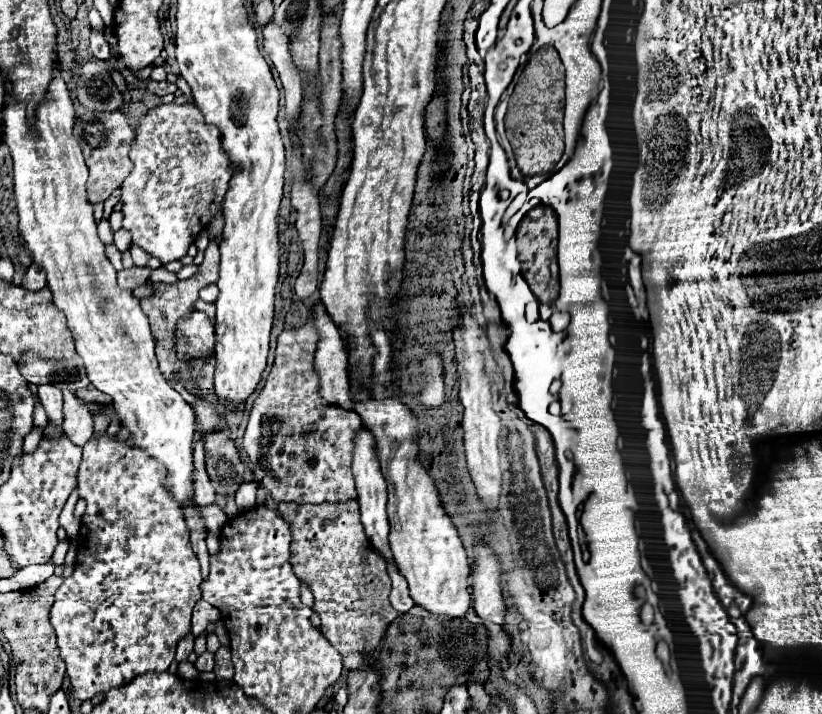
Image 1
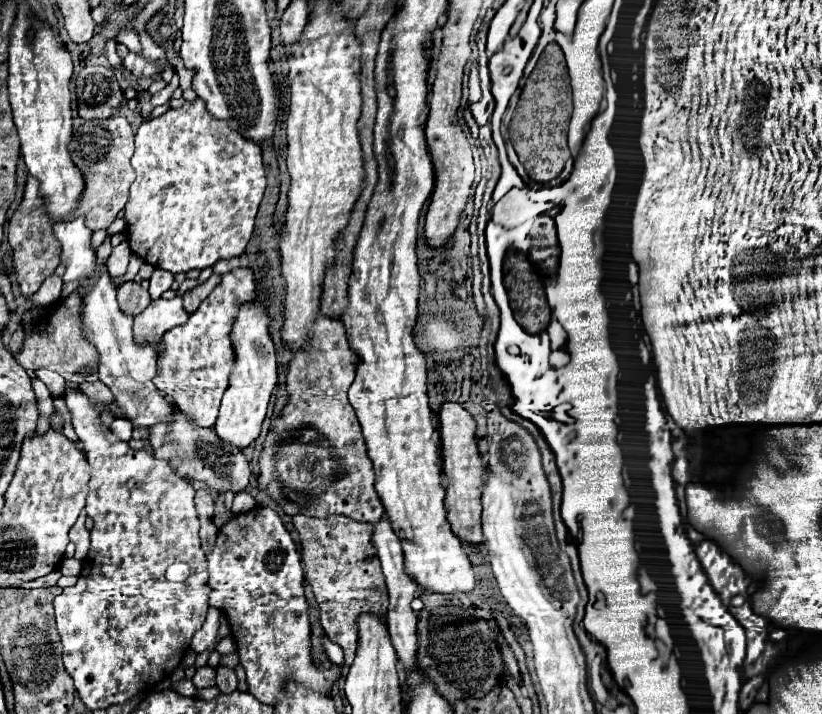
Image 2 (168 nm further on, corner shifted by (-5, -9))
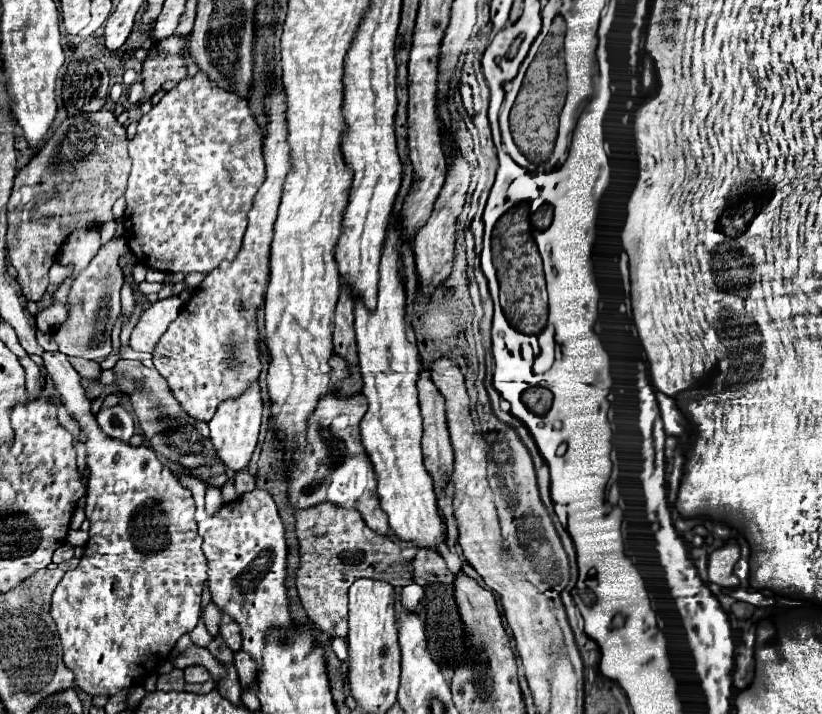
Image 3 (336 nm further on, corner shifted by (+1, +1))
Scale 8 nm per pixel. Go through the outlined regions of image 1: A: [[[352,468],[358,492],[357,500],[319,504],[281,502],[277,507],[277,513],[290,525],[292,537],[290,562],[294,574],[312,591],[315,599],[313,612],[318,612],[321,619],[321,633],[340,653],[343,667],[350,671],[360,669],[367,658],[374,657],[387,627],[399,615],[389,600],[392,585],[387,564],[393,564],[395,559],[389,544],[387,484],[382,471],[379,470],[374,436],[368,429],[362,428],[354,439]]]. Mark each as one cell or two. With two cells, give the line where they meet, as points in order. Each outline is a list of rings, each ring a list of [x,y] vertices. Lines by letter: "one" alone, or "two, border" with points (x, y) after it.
A: two, border (357, 500), (360, 521), (367, 539), (387, 563)

